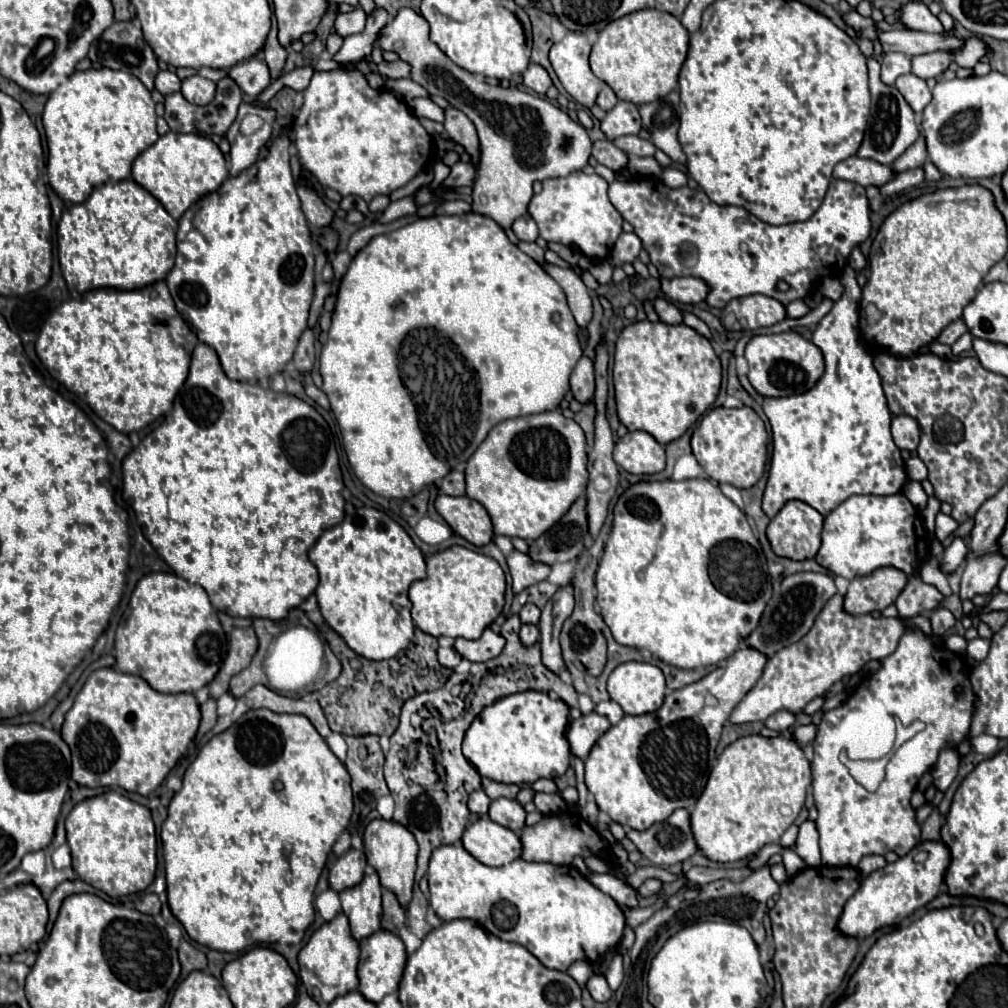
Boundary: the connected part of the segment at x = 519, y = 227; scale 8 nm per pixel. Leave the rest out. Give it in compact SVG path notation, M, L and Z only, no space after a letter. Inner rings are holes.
M523 215L519 219L515 219L513 223L513 233L517 235L517 239L521 241L535 241L539 237L539 229L535 225L535 221L529 215Z

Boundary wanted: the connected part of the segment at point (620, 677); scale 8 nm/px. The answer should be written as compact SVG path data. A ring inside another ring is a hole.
M629 661L629 663L621 663L607 681L607 693L609 697L621 705L621 709L627 715L643 715L643 713L653 713L657 711L663 701L665 701L665 677L661 673L659 667L645 663L645 661Z

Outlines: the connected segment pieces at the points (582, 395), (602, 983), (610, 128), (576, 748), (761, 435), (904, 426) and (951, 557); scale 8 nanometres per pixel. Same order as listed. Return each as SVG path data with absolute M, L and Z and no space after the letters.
M581 357L571 373L571 391L577 401L587 403L595 393L595 377L593 377L593 361L589 357Z
M599 973L593 975L593 977L587 981L587 989L589 989L591 997L593 997L595 1001L599 1001L599 1003L607 1003L607 1001L611 999L611 989L609 989L605 977L599 975Z
M619 101L611 111L605 113L601 121L601 131L607 139L617 139L621 135L637 135L641 131L641 117L637 105L629 101Z
M589 713L589 715L583 715L579 719L573 719L569 723L569 729L567 729L567 741L569 741L573 757L579 757L585 761L591 747L595 745L595 741L609 727L611 727L611 723L607 721L607 717L601 717L597 713Z
M751 407L711 409L693 431L691 437L693 455L703 467L703 471L717 483L729 483L739 489L753 487L763 471L767 461L767 431L761 417Z
M895 415L891 419L893 441L899 449L915 451L919 445L919 425L909 415Z
M955 537L953 543L945 549L945 555L943 555L943 559L941 559L941 569L943 569L945 573L953 573L953 571L963 563L965 555L967 555L967 543L965 543L963 539Z

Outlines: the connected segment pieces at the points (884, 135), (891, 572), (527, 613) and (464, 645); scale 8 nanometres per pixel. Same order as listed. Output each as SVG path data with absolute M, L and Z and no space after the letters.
M875 59L867 61L869 65L869 89L871 89L871 115L865 131L865 139L857 151L859 157L873 159L883 165L891 165L901 153L905 153L915 139L919 139L919 129L915 123L915 113L913 109L905 103L903 95L879 79L879 63Z
M881 567L871 575L853 579L845 593L845 611L851 615L883 611L895 603L907 581L907 575L895 567Z
M525 603L523 609L519 611L519 615L521 615L521 621L523 623L537 625L539 623L539 615L541 615L541 609L537 605L533 605L533 603Z
M489 627L483 631L483 635L475 641L469 639L455 639L455 649L461 653L461 657L469 661L489 661L495 659L505 647L505 639L499 633L493 633Z

